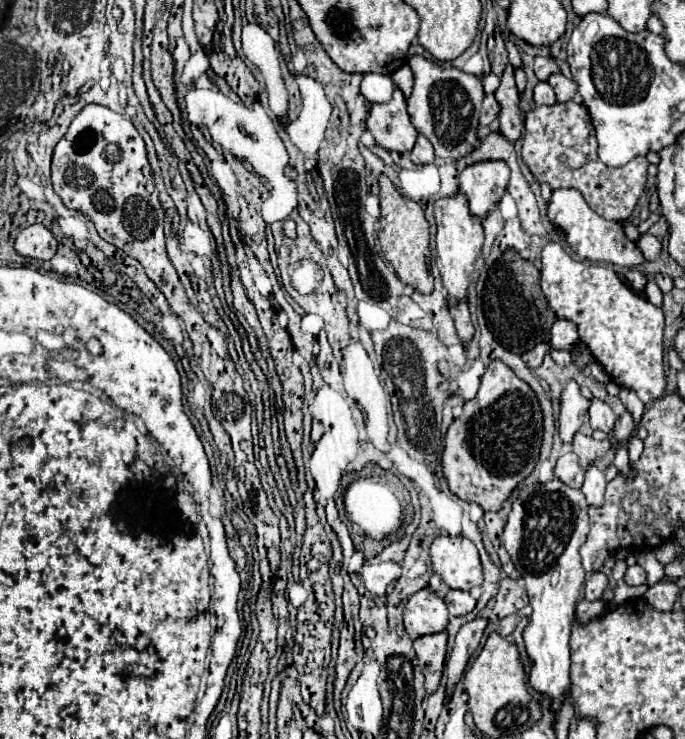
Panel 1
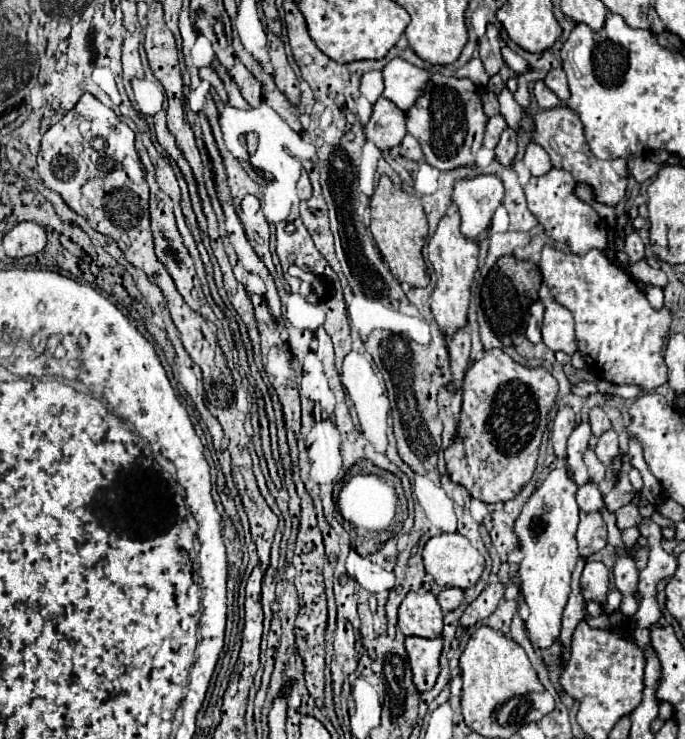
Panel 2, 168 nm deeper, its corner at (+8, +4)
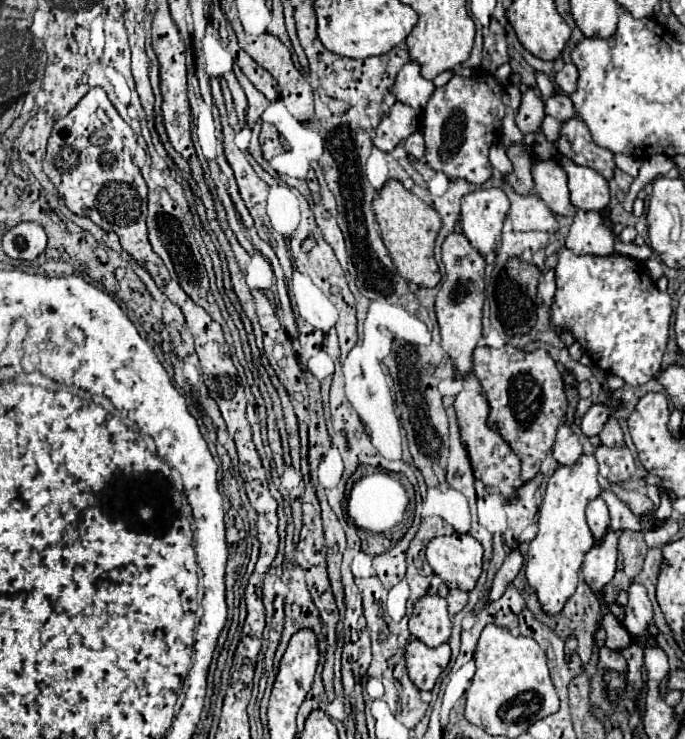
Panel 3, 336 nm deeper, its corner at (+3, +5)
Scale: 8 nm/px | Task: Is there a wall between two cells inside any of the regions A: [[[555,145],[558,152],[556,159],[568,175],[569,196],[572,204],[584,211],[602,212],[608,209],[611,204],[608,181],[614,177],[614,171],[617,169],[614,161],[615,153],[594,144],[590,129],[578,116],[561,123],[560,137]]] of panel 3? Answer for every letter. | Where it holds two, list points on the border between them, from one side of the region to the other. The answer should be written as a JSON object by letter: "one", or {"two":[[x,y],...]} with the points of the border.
{"A":{"two":[[558,154],[560,153],[565,156],[571,162],[593,168],[608,180]]}}

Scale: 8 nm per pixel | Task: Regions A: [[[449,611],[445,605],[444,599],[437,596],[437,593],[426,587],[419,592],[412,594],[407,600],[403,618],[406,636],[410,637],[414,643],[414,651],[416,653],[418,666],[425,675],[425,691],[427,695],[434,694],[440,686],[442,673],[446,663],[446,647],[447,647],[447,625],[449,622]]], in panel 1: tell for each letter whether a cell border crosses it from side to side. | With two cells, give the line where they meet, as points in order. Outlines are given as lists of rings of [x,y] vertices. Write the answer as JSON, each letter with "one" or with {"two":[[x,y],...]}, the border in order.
{"A":{"two":[[444,630],[421,635],[414,641]]}}

